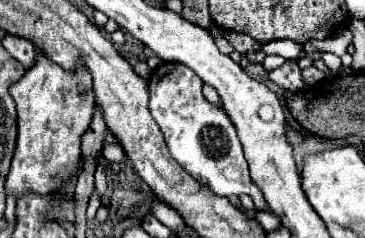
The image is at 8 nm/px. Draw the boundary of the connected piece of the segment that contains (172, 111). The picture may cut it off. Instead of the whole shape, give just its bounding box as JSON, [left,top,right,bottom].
[148,63,266,211]

